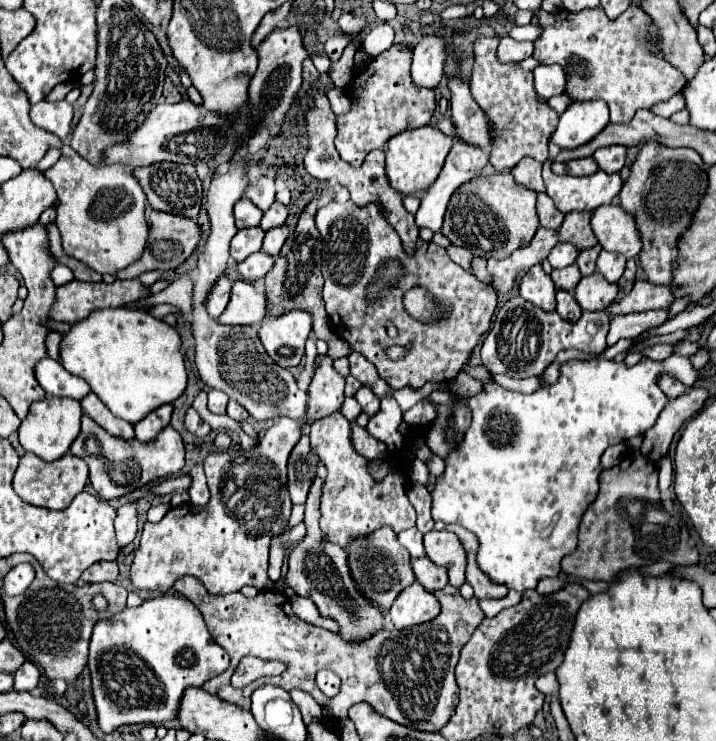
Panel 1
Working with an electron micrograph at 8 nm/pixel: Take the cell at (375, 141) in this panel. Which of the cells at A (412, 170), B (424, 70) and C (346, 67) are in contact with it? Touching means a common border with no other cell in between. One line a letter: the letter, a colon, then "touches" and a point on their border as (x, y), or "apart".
A: touches (404, 131)
B: touches (412, 77)
C: touches (351, 79)

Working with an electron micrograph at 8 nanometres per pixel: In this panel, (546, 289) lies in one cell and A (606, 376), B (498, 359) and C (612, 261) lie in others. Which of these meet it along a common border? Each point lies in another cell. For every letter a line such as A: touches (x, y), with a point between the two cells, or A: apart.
A: apart
B: touches (536, 305)
C: apart

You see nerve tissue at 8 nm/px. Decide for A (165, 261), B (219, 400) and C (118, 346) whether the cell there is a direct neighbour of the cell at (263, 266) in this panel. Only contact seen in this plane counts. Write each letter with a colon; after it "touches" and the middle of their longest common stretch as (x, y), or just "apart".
A: apart
B: apart
C: apart

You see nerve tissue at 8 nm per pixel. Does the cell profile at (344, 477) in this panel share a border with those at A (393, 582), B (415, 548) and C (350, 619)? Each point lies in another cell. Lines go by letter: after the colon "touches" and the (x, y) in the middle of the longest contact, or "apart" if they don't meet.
A: touches (372, 532)
B: touches (406, 529)
C: touches (320, 512)

